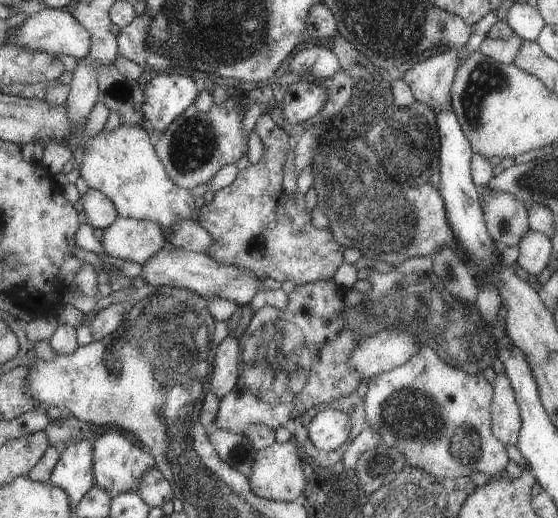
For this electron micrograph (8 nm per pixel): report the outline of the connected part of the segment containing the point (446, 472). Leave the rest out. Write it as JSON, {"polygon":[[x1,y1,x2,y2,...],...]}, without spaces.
{"polygon":[[422,344,421,349,410,356,408,362,380,376,372,376,366,385,366,426,372,426,380,432,380,443,400,450,406,456,406,465,433,473,434,476,453,479,470,476,473,472,484,472,491,477,506,472,505,444,492,431,494,387,483,374,470,374,462,368,454,368,442,360,434,348]]}

